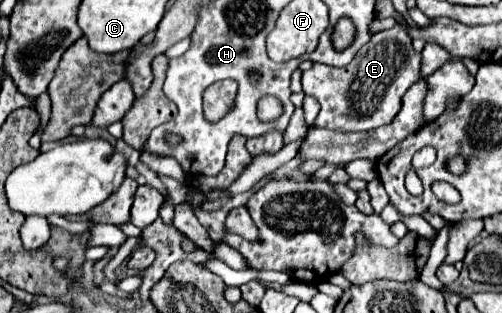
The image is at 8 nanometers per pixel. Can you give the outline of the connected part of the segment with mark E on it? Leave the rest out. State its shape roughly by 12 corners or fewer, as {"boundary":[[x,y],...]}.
{"boundary":[[407,29],[375,33],[347,67],[315,63],[315,127],[391,123],[423,79]]}

